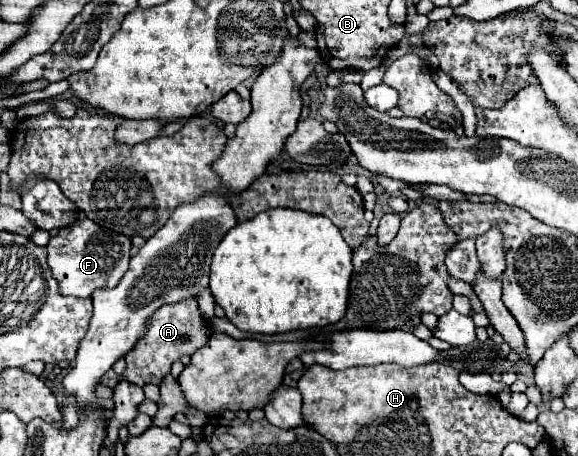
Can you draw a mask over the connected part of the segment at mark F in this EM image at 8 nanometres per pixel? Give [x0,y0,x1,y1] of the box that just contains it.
[47,219,131,297]

